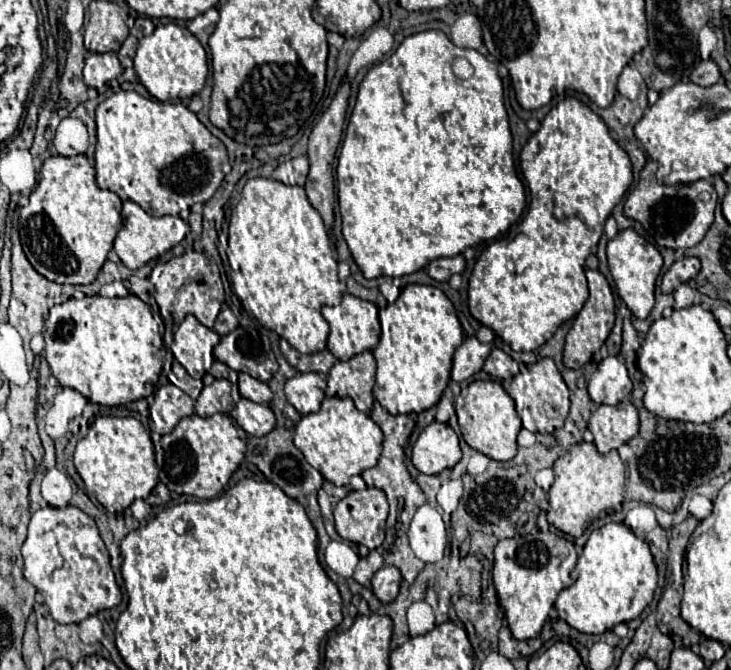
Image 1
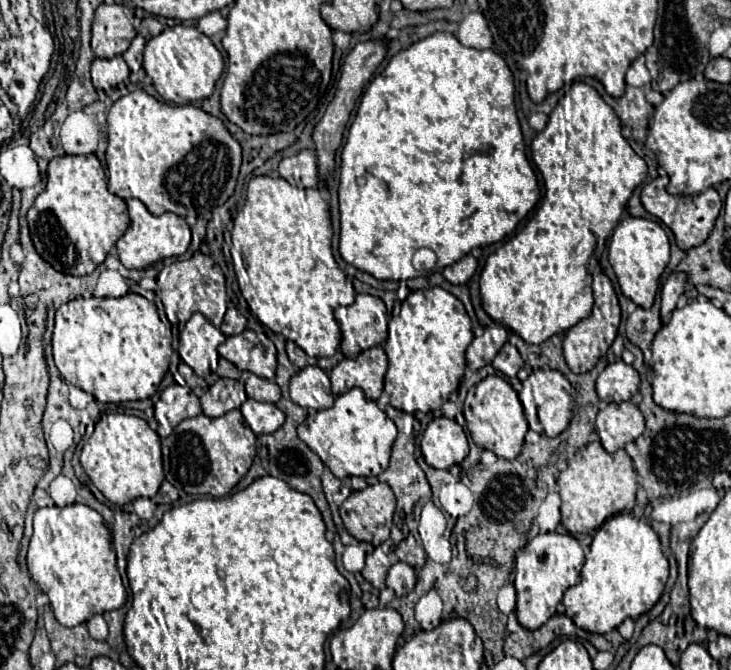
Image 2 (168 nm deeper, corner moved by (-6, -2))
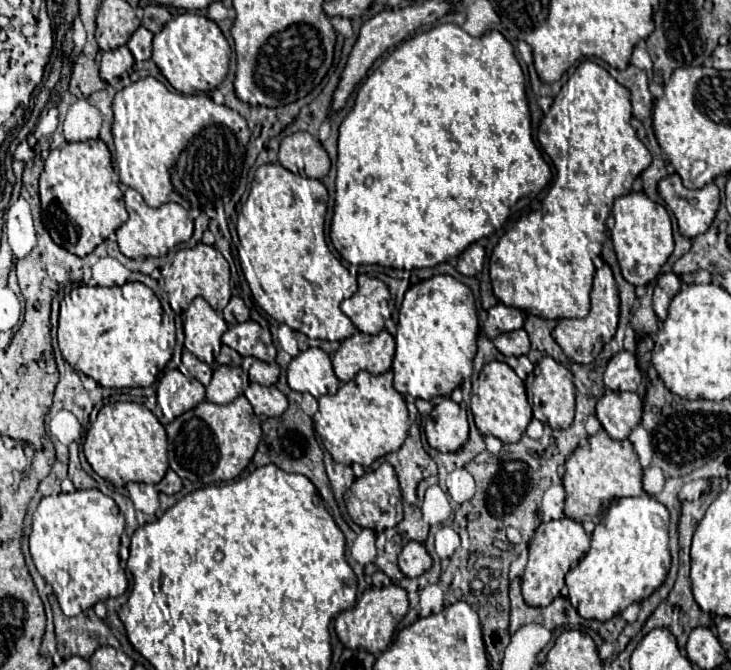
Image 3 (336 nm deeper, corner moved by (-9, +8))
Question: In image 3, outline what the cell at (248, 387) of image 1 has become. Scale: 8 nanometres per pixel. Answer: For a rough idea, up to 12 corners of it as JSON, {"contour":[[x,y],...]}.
{"contour":[[252,360],[248,376],[262,386],[274,386],[278,366]]}

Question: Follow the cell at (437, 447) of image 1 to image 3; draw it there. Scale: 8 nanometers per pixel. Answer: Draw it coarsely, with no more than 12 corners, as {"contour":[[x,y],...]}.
{"contour":[[442,398],[424,422],[438,452],[456,452],[468,440],[468,418]]}

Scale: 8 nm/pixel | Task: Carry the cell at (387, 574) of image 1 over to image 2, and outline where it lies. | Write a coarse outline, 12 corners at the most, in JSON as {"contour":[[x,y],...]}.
{"contour":[[397,562],[387,574],[387,586],[397,596],[415,588],[417,576],[413,566]]}

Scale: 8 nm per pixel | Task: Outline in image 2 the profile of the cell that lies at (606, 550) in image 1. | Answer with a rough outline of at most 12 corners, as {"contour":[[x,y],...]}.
{"contour":[[653,526],[595,532],[571,620],[595,634],[655,606],[669,576]]}

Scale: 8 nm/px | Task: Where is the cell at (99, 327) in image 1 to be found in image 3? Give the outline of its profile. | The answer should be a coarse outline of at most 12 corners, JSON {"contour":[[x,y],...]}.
{"contour":[[142,282],[60,302],[64,360],[106,388],[152,386],[174,322]]}

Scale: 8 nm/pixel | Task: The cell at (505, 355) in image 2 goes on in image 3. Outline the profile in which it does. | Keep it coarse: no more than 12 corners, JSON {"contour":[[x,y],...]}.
{"contour":[[524,330],[494,340],[504,356],[524,356],[530,340]]}

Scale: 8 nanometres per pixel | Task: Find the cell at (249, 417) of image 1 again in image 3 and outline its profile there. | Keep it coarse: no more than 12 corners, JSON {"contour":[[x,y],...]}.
{"contour":[[250,384],[244,396],[256,416],[274,418],[288,406],[276,386]]}

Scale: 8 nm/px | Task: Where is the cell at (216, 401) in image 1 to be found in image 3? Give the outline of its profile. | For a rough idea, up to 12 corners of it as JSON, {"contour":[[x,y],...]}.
{"contour":[[220,366],[206,400],[230,404],[242,392],[242,368]]}

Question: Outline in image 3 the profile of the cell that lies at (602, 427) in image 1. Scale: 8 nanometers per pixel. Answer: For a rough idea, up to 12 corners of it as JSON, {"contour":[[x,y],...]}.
{"contour":[[606,392],[596,404],[602,428],[624,440],[642,420],[636,392]]}

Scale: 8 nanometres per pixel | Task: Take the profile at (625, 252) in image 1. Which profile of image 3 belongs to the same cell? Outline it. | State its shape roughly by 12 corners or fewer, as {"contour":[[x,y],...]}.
{"contour":[[644,192],[614,202],[622,276],[650,284],[674,250],[666,208]]}

